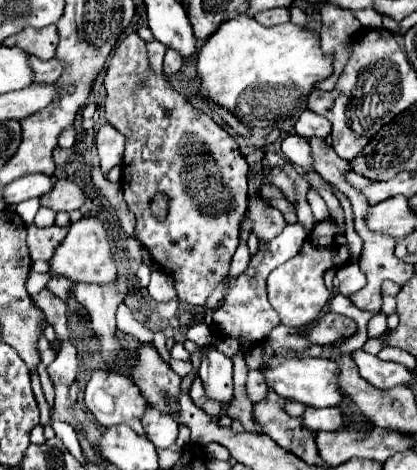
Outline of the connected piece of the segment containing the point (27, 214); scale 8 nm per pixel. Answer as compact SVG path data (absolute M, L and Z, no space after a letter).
M37 198L27 200L27 202L21 202L21 204L17 206L17 214L21 216L21 220L23 220L27 226L33 224L33 218L35 218L37 210L39 210L39 200L37 200Z

